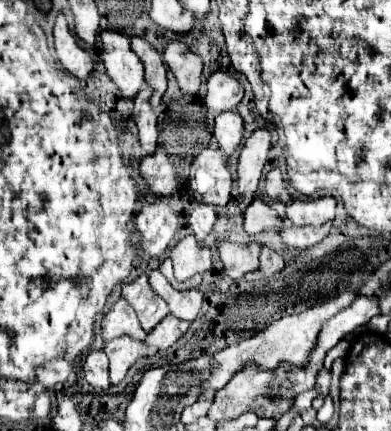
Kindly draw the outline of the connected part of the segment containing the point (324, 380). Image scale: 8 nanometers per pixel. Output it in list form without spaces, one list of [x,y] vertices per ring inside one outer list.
[[[324,368],[316,376],[316,390],[318,390],[320,396],[328,396],[328,390],[330,390],[330,372],[324,370]]]

